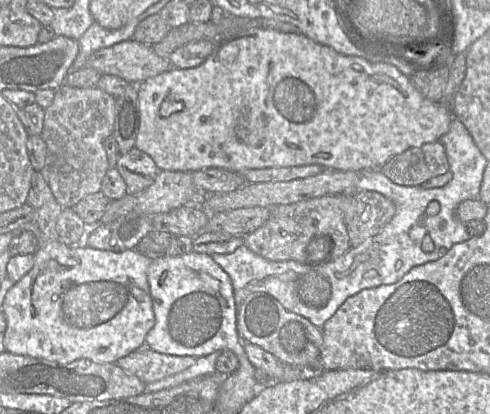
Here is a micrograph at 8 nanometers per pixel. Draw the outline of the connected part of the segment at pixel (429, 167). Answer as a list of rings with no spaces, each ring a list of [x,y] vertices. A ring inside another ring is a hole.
[[[440,141],[409,148],[390,158],[380,168],[392,182],[403,186],[419,186],[448,170],[448,157]]]

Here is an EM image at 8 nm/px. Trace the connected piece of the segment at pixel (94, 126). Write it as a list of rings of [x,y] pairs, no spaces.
[[[62,84],[55,90],[51,105],[44,109],[41,137],[47,147],[47,156],[41,173],[61,207],[73,208],[87,195],[101,191],[103,178],[109,169],[103,142],[114,130],[115,103],[113,96],[98,87],[76,88]]]

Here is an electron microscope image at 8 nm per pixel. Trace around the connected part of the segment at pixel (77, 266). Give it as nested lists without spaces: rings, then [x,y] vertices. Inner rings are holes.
[[[60,240],[41,243],[37,251],[34,253],[33,268],[19,281],[14,283],[4,298],[1,310],[7,321],[7,328],[4,336],[5,351],[16,355],[55,361],[60,364],[69,364],[82,359],[94,363],[115,363],[118,359],[131,352],[145,347],[146,335],[155,324],[155,314],[147,278],[147,270],[152,261],[152,259],[141,255],[136,250],[126,250],[122,252],[98,250],[86,247],[82,244],[68,246]]]

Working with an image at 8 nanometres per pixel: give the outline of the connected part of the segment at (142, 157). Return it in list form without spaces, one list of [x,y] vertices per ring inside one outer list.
[[[135,147],[120,154],[115,168],[124,179],[128,194],[145,190],[154,182],[160,171],[148,154]]]

